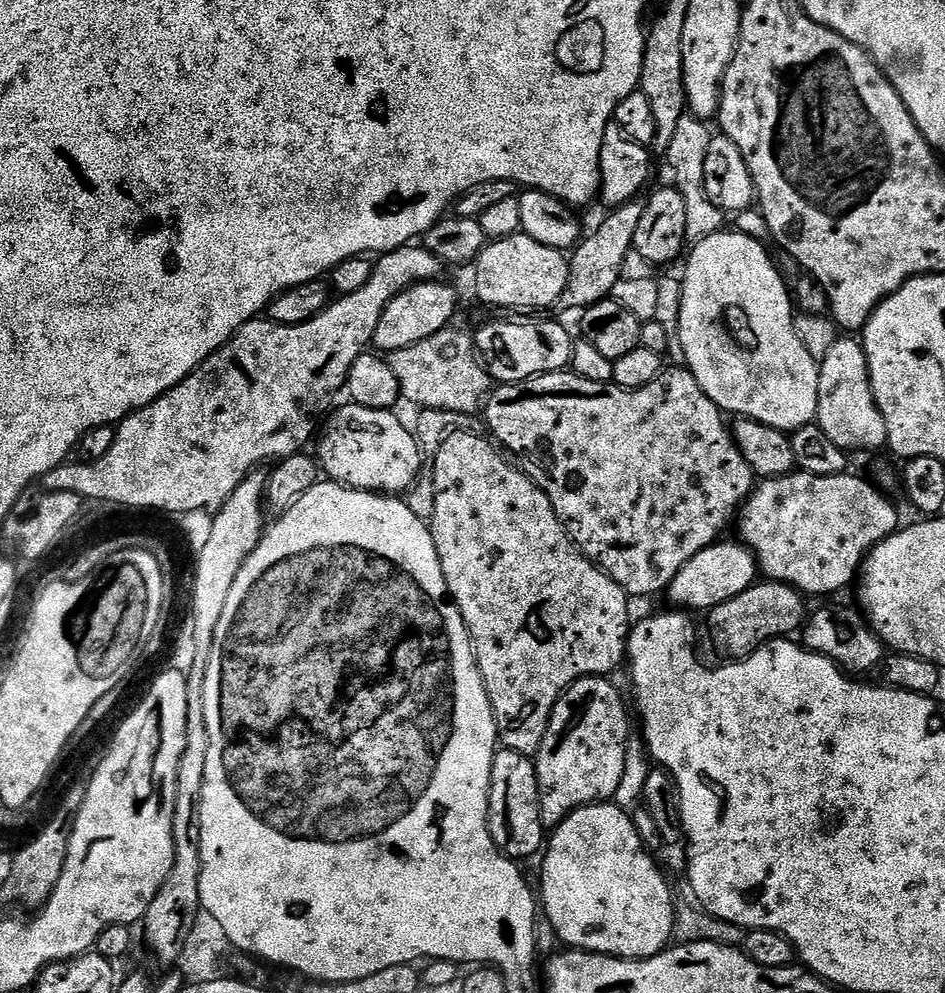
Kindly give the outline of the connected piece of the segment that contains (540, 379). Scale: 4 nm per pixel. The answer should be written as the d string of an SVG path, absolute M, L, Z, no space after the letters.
M684 366L669 367L661 372L658 378L654 378L650 386L641 388L619 388L615 382L606 384L590 382L571 370L547 372L517 384L500 384L491 389L482 408L482 419L490 436L492 432L491 439L501 449L509 448L514 455L525 456L526 459L544 467L544 476L548 481L543 481L543 490L550 498L572 543L580 549L585 558L591 560L614 582L618 582L618 586L622 586L622 590L632 598L652 596L655 592L663 593L668 589L670 582L674 582L678 570L682 570L682 566L686 566L686 562L690 562L694 554L717 543L723 537L720 535L723 534L724 527L731 520L733 523L734 513L747 500L754 487L752 468L736 449L725 413L721 412L713 400L704 393L702 386L698 386L694 374Z

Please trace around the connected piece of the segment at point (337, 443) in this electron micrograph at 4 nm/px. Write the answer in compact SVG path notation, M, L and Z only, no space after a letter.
M351 402L345 405L345 408L337 407L327 417L328 425L326 420L319 437L318 463L323 475L329 481L356 488L359 492L407 493L421 475L422 453L413 429L409 425L407 428L395 416L395 411L374 410Z

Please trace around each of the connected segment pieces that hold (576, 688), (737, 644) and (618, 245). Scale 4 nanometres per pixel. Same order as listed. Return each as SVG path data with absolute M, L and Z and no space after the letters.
M585 676L570 685L560 696L550 714L542 746L536 751L534 763L540 795L540 817L545 829L555 830L574 810L587 804L602 804L613 799L628 768L628 708L611 679Z
M765 579L763 582L751 584L746 590L742 590L742 594L730 598L730 602L714 606L707 613L706 619L709 630L716 632L717 642L724 647L724 652L728 655L725 657L733 661L745 660L769 640L788 638L799 633L806 623L804 603L804 593L794 586Z
M637 198L611 209L607 213L609 216L576 245L570 256L566 290L559 302L561 309L593 308L598 302L611 297L612 291L622 278L626 254L630 254L633 250L634 233L638 231L638 222L642 219L642 214L646 214L647 205L647 199Z

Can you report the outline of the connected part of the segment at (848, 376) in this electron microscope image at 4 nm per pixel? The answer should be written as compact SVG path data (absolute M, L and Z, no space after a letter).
M850 336L838 338L819 365L817 427L823 430L830 442L845 452L883 449L888 442L886 420L873 398L869 363L866 362L863 345Z

